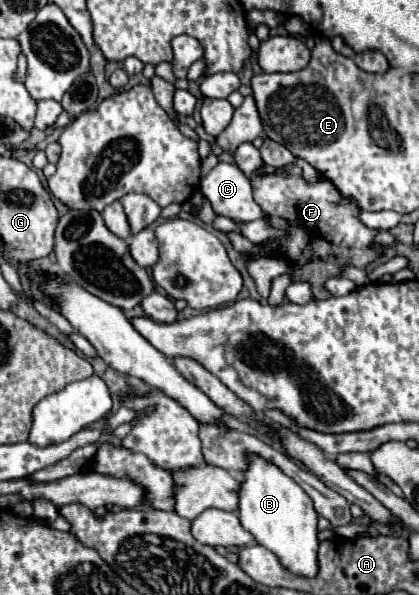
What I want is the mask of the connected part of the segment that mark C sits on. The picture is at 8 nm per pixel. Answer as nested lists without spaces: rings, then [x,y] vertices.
[[[217,163],[217,167],[201,179],[201,193],[211,203],[215,215],[223,215],[239,223],[265,217],[263,209],[253,199],[251,181],[235,165]]]

